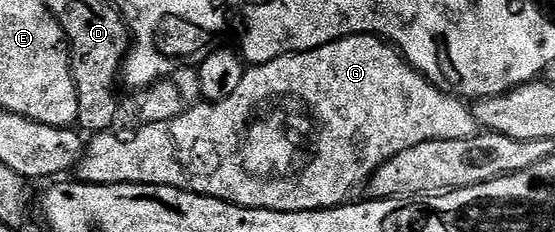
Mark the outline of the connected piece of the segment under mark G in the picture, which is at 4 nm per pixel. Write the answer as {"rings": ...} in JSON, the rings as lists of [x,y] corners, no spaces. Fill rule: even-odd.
{"rings":[[[344,35],[341,39],[331,41],[322,47],[310,51],[296,51],[283,57],[275,57],[275,61],[267,61],[250,66],[246,70],[239,89],[218,103],[198,102],[184,110],[181,115],[170,120],[146,122],[132,132],[127,139],[120,139],[114,133],[97,133],[88,140],[81,162],[75,168],[75,175],[82,183],[98,183],[99,185],[115,185],[116,183],[146,183],[147,185],[167,185],[178,187],[191,193],[210,195],[228,203],[251,209],[271,209],[272,211],[326,211],[329,207],[340,207],[350,202],[356,187],[364,188],[369,178],[395,153],[403,153],[403,149],[411,149],[411,145],[423,145],[423,141],[455,140],[459,137],[471,137],[478,134],[479,124],[473,116],[470,104],[458,96],[449,94],[436,87],[405,59],[405,56],[392,43],[377,35]]]}

